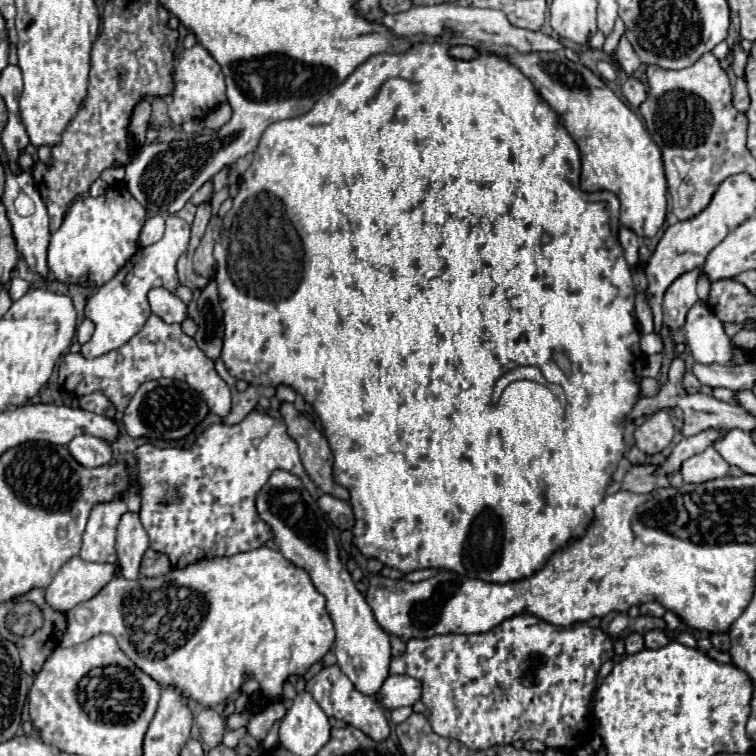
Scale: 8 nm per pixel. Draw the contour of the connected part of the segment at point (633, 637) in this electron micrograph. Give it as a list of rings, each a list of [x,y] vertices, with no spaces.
[[[628,633],[624,637],[624,645],[626,645],[626,653],[632,655],[632,653],[638,653],[644,649],[644,635],[642,633]]]

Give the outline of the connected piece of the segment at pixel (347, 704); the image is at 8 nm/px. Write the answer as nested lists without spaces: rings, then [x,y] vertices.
[[[338,665],[324,667],[318,675],[314,675],[306,683],[306,689],[312,691],[312,697],[316,699],[316,703],[320,703],[322,711],[328,717],[336,717],[336,719],[342,719],[342,721],[354,725],[356,729],[360,729],[364,735],[368,735],[374,741],[386,741],[390,737],[390,723],[388,723],[382,707],[378,705],[378,701],[374,697],[362,695],[360,691],[356,691],[352,681],[338,669]]]

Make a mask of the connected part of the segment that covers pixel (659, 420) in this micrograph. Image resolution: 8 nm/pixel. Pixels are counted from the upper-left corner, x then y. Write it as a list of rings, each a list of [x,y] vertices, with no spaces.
[[[656,411],[634,431],[636,447],[648,455],[664,451],[674,437],[674,427],[666,411]]]

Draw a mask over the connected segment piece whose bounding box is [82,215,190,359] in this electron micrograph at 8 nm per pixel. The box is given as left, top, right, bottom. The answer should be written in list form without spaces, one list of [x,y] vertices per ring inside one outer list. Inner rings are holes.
[[[176,215],[166,217],[166,231],[164,237],[150,245],[138,249],[128,263],[106,283],[102,285],[86,303],[86,317],[96,325],[96,331],[92,339],[82,345],[82,355],[86,359],[100,357],[116,347],[122,347],[128,343],[148,321],[150,317],[150,303],[148,303],[148,291],[154,287],[164,287],[168,291],[176,291],[178,287],[178,277],[176,277],[176,261],[178,257],[188,249],[188,239],[190,239],[190,225],[182,221]],[[132,265],[132,273],[126,271],[126,267]]]

